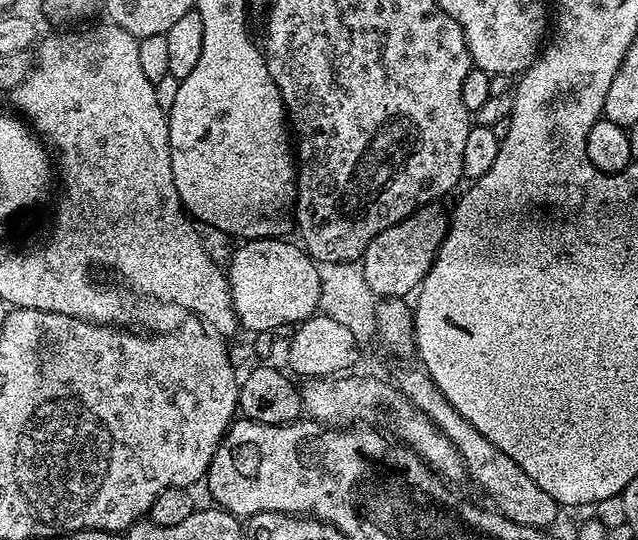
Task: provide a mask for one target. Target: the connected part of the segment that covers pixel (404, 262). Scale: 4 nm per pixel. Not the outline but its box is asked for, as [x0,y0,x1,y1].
[362,204,449,299]

